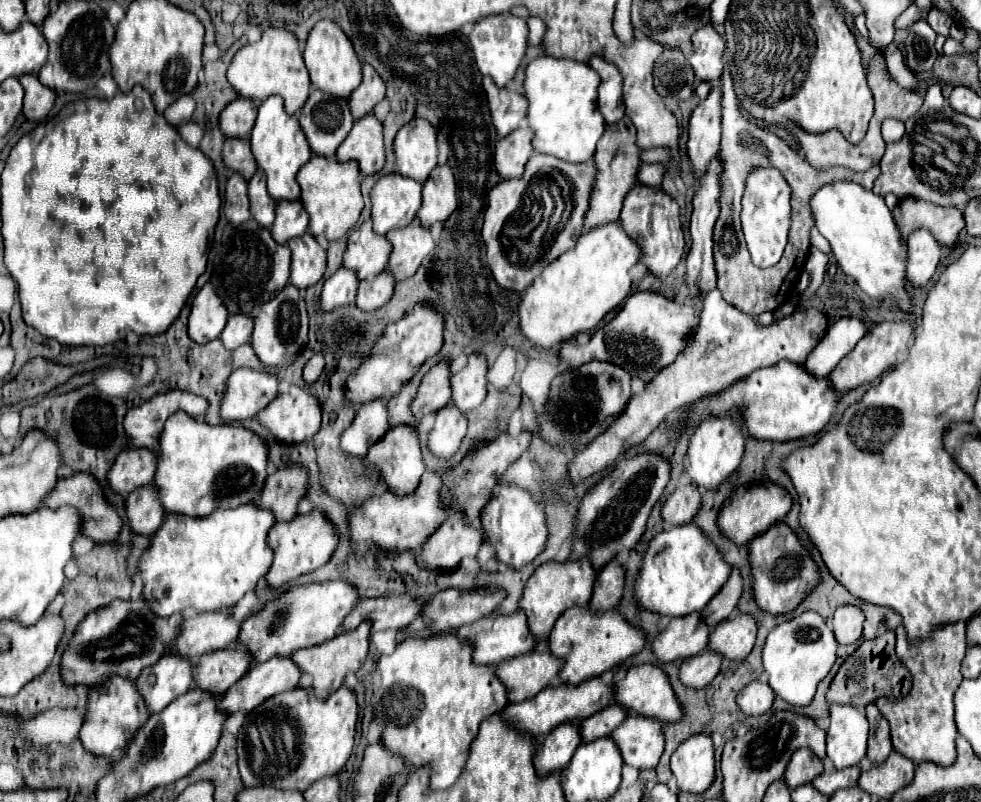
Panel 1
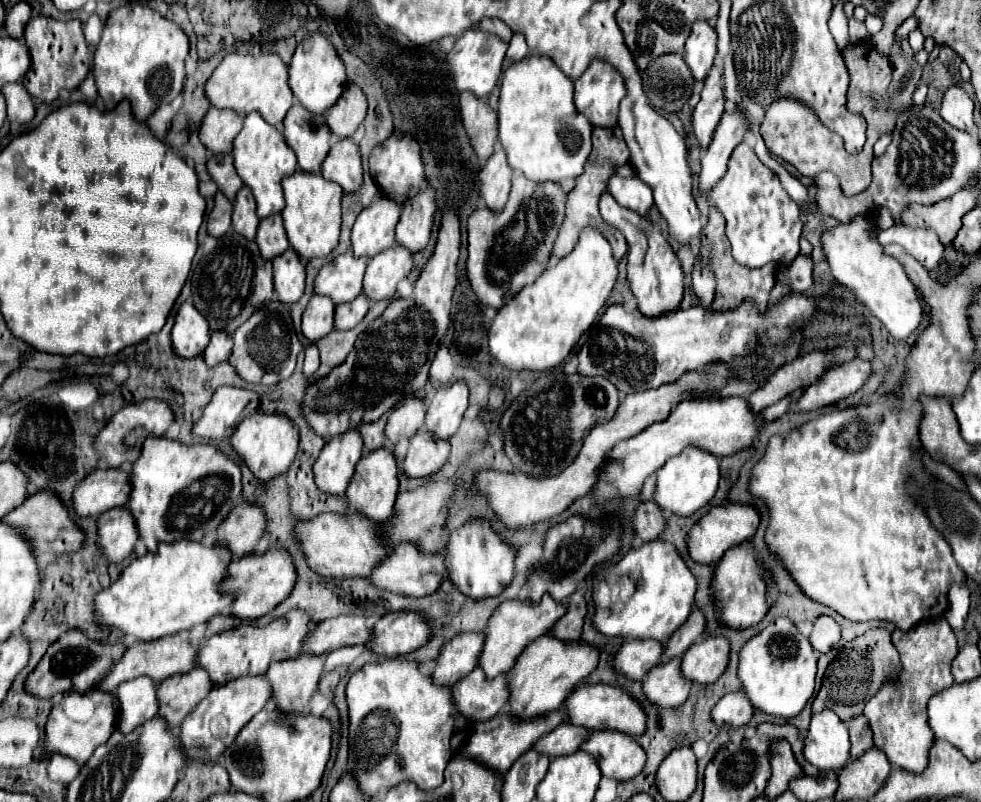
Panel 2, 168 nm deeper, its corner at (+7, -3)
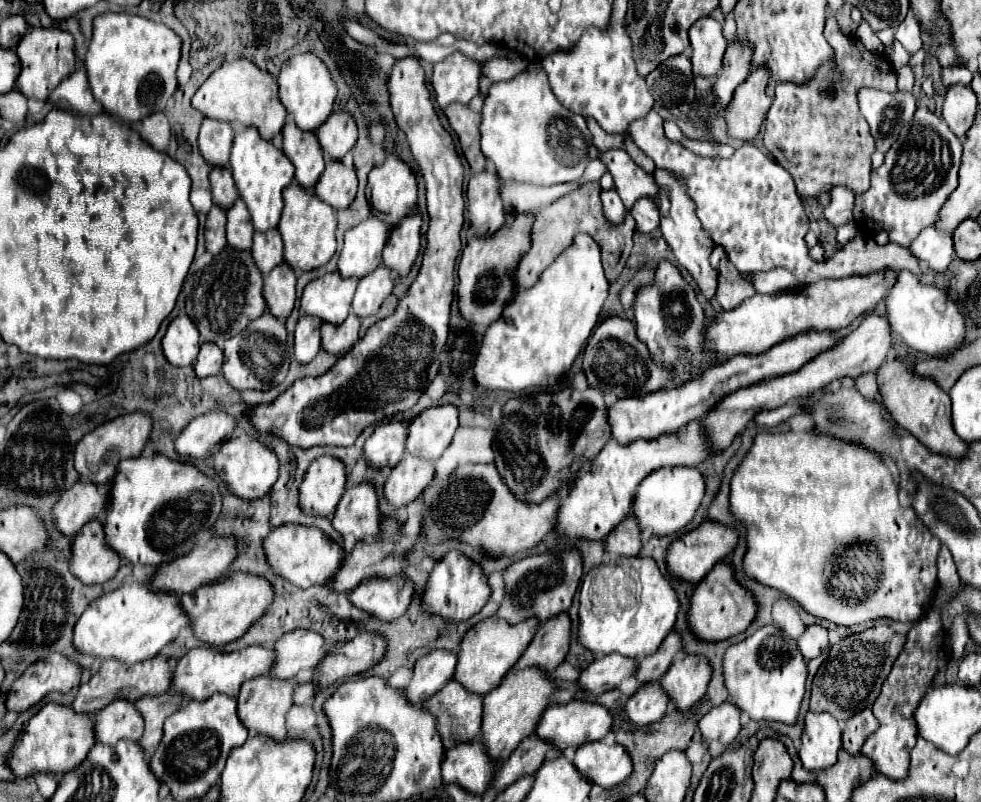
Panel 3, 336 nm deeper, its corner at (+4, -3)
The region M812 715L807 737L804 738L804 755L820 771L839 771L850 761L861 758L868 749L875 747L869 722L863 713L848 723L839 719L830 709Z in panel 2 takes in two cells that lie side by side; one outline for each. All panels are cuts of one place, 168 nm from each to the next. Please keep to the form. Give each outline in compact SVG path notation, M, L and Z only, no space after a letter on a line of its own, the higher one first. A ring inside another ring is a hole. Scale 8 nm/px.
M830 709L812 715L804 738L805 759L820 771L841 770L852 761L848 723Z
M861 713L848 721L851 740L851 759L859 759L868 749L874 748L873 734L865 715Z

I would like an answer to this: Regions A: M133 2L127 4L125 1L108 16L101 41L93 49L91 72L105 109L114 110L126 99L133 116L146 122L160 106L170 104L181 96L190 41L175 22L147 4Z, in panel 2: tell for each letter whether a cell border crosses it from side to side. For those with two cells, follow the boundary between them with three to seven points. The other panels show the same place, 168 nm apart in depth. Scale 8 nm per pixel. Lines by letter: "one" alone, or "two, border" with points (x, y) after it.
A: one

